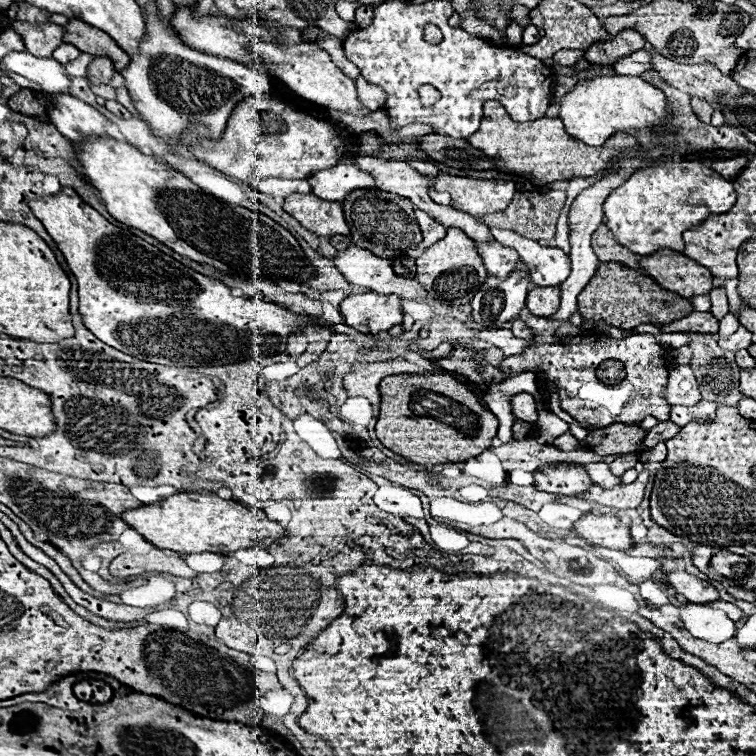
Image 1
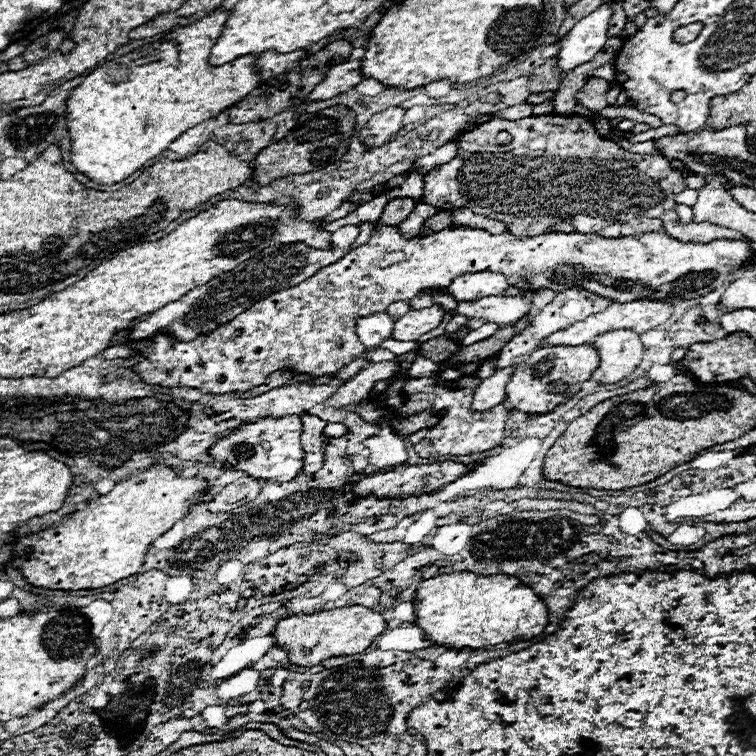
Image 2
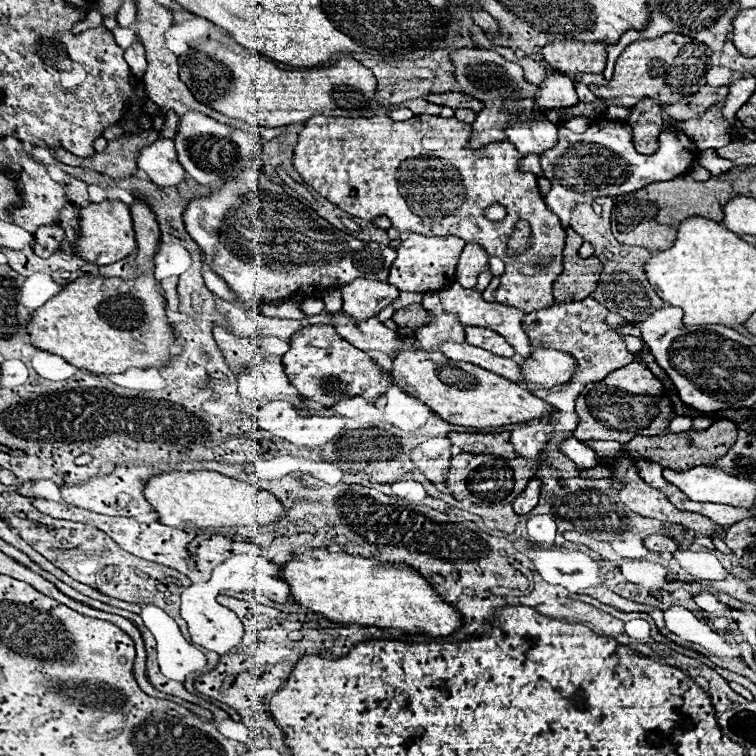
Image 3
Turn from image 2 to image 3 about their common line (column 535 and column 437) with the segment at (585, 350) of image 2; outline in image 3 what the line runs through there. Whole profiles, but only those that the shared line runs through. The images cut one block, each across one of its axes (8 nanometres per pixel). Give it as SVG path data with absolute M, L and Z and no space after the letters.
M426 350L398 352L392 358L392 380L406 394L430 406L432 412L436 412L442 420L450 420L458 426L468 426L472 422L474 430L542 420L544 416L554 414L554 406L536 398L528 390L520 388L516 382L510 382L474 364L460 364L448 360L440 352L426 352Z

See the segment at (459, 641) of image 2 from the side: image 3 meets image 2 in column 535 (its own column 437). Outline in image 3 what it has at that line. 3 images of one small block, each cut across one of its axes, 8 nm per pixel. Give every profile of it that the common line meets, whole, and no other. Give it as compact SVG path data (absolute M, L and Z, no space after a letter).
M306 550L304 554L296 554L290 562L282 566L282 580L290 584L292 598L310 608L316 614L340 624L360 624L360 626L376 626L376 628L402 628L414 634L426 636L450 636L458 628L462 628L462 614L454 610L442 596L408 564L400 562L380 562L362 556L350 556L344 552L328 552L328 550Z

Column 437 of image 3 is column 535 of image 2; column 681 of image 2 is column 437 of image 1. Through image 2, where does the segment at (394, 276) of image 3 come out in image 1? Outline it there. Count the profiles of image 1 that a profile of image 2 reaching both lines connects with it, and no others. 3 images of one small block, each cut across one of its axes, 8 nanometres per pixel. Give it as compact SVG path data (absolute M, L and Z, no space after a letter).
M448 228L446 236L424 250L420 258L416 258L416 280L428 290L430 298L438 298L450 306L468 304L474 298L474 292L488 278L488 272L478 256L476 244L458 228Z

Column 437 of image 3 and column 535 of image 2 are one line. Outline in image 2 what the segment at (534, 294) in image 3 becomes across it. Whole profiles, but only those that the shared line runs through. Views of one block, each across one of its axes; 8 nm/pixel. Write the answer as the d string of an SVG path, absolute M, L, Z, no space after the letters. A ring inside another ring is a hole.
M544 114L544 116L528 116L520 120L504 120L492 118L490 122L480 124L476 130L462 134L458 142L456 156L424 176L424 194L422 202L436 206L438 210L454 210L468 208L472 212L480 212L484 216L492 216L506 224L506 228L514 236L540 236L556 222L572 224L574 232L580 234L596 234L602 228L626 222L632 218L658 218L662 220L668 236L682 242L712 242L712 240L742 240L750 242L740 232L734 232L724 226L716 226L710 222L690 222L682 224L678 214L674 212L674 198L684 188L700 188L704 186L702 176L690 176L682 180L680 172L670 166L664 156L648 156L648 154L632 154L620 148L612 140L604 140L594 124L586 116L578 114ZM498 132L512 134L510 144L496 144Z

